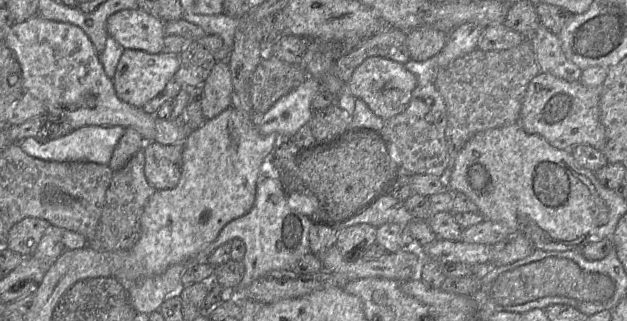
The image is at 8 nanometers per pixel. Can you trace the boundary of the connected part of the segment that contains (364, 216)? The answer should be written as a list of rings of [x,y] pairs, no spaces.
[[[383,193],[376,196],[373,203],[365,210],[334,228],[338,231],[361,223],[370,224],[376,228],[385,223],[407,226],[412,220],[413,217],[406,209],[404,201],[400,201],[388,193]]]

